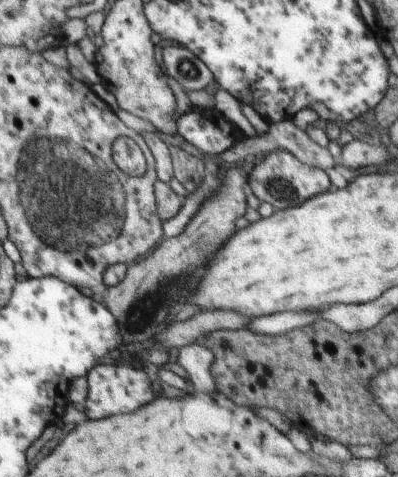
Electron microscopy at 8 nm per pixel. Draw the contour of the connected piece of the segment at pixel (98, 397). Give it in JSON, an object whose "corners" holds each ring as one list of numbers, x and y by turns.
{"corners":[[97,365,91,375,91,395,87,401,87,413,91,419,105,419,115,413,131,413,141,405,155,399,152,382,142,367,127,365]]}

